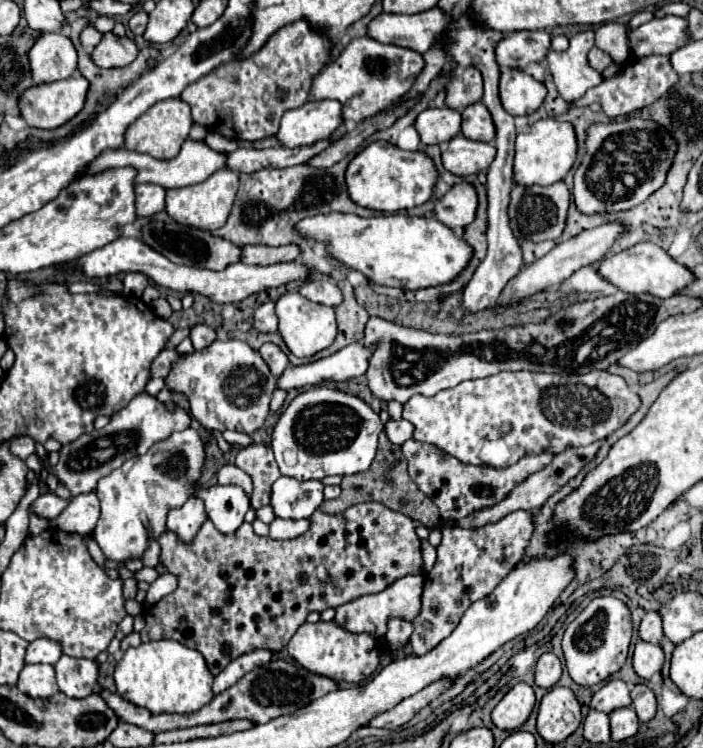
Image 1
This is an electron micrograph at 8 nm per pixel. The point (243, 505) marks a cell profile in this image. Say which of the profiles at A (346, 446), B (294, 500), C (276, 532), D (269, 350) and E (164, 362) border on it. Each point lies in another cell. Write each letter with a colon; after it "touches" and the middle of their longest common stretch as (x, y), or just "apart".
A: apart
B: apart
C: apart
D: apart
E: apart

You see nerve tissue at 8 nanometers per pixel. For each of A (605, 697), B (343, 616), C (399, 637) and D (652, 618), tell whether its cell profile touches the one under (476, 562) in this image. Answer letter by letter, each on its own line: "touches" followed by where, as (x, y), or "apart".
A: apart
B: touches (421, 597)
C: touches (412, 630)
D: apart

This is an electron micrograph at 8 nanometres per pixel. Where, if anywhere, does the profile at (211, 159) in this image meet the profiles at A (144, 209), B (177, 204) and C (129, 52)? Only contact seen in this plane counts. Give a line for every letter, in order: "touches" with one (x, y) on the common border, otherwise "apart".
A: touches (152, 184)
B: touches (197, 182)
C: apart

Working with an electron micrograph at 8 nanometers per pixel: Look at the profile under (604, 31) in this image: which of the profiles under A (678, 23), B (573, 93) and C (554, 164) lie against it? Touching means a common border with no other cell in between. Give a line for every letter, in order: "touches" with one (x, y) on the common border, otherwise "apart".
A: touches (628, 40)
B: touches (594, 37)
C: apart

